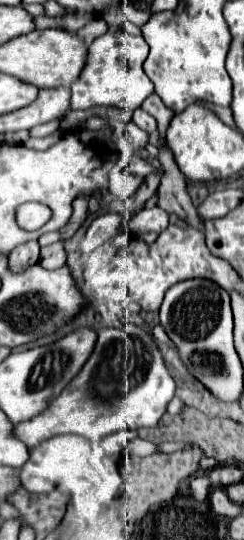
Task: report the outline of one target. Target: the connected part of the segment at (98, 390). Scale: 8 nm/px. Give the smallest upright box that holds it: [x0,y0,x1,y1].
[16,325,176,447]

